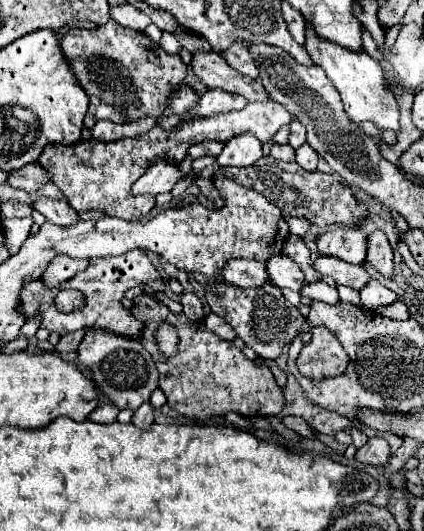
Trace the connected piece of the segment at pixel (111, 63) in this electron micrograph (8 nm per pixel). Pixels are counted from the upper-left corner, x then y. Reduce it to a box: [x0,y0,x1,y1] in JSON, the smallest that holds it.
[60,18,188,120]

